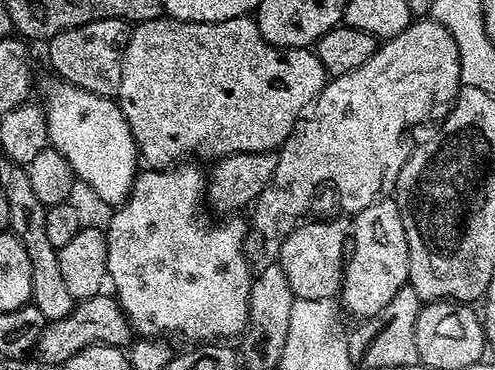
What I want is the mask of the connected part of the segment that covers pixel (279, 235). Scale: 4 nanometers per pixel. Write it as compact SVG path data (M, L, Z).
M432 18L416 19L401 34L397 34L397 38L382 41L365 66L357 66L357 70L349 74L328 79L311 105L309 115L300 119L282 148L278 149L277 155L283 159L283 164L277 162L279 176L273 174L269 182L271 188L265 186L253 205L255 213L249 216L249 224L254 234L248 235L243 242L248 261L263 266L278 253L283 239L300 223L299 215L307 208L307 196L314 194L318 184L332 184L339 195L340 206L348 214L365 210L365 206L390 193L405 159L403 135L407 128L421 123L442 96L447 102L454 101L460 87L458 48L446 26Z

